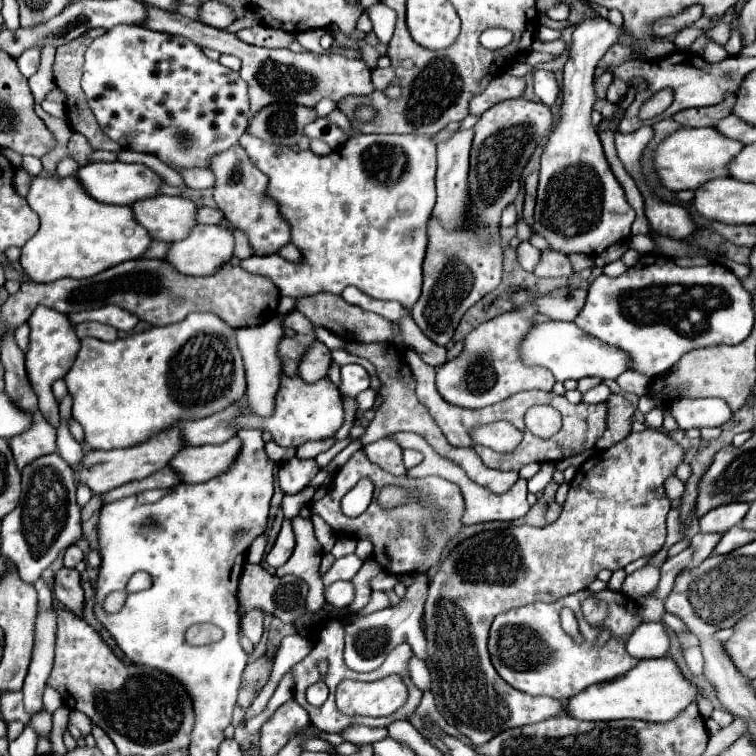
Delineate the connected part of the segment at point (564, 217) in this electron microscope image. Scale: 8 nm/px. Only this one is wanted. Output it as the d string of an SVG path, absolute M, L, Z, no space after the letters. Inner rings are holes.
M599 15L585 17L575 25L569 59L563 71L563 103L559 107L559 119L543 147L533 231L543 235L553 251L565 255L583 253L595 257L609 245L625 241L631 235L631 223L635 221L635 211L627 203L625 191L617 183L597 131L591 125L591 111L597 99L593 93L593 73L599 59L621 33L623 29L613 27Z

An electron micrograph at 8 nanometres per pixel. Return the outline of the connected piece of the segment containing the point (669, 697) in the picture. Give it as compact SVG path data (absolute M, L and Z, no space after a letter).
M661 657L661 659L645 659L639 661L633 671L627 671L625 675L587 687L579 695L573 695L565 701L565 715L581 721L613 721L613 719L641 719L641 721L669 721L677 717L679 711L683 711L691 701L695 701L699 689L687 681L681 671L677 669L673 659Z

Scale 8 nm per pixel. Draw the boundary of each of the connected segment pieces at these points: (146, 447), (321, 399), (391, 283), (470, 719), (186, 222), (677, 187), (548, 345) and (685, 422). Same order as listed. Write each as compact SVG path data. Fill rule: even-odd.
M175 425L171 429L165 429L165 431L149 437L145 443L139 443L139 447L125 447L125 449L111 449L111 451L89 451L81 459L79 467L75 469L77 483L87 485L95 495L101 495L101 493L115 489L123 483L129 483L135 479L145 479L147 475L163 469L179 449L183 449L181 429L179 429L179 425Z
M281 373L279 391L275 395L275 411L271 417L259 417L247 399L241 399L235 403L239 409L239 417L231 421L235 431L241 429L261 429L273 435L273 441L281 447L299 447L307 441L321 441L329 439L337 433L337 429L345 423L345 409L341 401L339 389L327 379L319 379L317 383L305 383L301 377L289 377Z
M243 133L241 137L241 147L245 149L247 157L251 159L251 163L259 169L259 171L265 171L265 175L269 177L269 187L267 187L267 195L273 197L277 203L279 203L279 209L281 209L281 215L291 223L291 242L301 251L303 255L303 261L299 265L293 265L281 257L275 257L275 255L269 255L269 257L247 257L247 259L241 259L239 267L249 271L249 273L255 273L255 275L263 275L267 279L273 279L275 287L279 289L279 293L283 297L301 297L301 295L309 295L309 293L321 293L321 291L327 291L327 293L341 293L347 285L355 285L357 289L361 289L363 293L375 297L375 299L381 299L381 301L399 301L403 307L411 309L419 295L421 295L421 263L423 263L423 257L425 257L425 243L427 243L427 221L431 217L431 211L435 207L435 141L433 141L433 135L353 135L349 137L347 145L343 145L341 149L337 151L331 151L329 155L315 155L311 153L309 149L307 151L295 151L295 149L289 149L289 147L277 147L273 143L265 143L261 139L253 139L249 133ZM401 151L405 155L405 175L401 175L401 179L397 181L391 181L391 179L379 179L375 175L383 175L387 171L393 169L395 165L395 153Z
M645 429L641 433L631 433L621 443L597 451L589 457L575 473L569 483L569 493L563 505L561 517L547 527L507 527L481 531L467 537L455 545L443 559L439 571L429 583L429 597L425 601L425 637L427 637L427 669L431 673L431 693L435 695L437 709L447 719L449 725L457 727L475 745L481 745L493 735L555 717L563 711L563 703L551 697L533 697L523 691L513 689L505 683L489 661L487 635L495 615L523 607L535 601L557 601L561 595L577 593L585 589L601 569L617 571L627 563L641 557L655 555L667 537L665 519L671 509L669 499L665 499L663 483L675 473L675 467L683 461L683 449L663 431Z
M153 195L131 205L135 221L147 229L151 239L173 243L189 233L195 227L193 219L197 207L185 197Z
M679 129L671 135L667 135L653 153L653 163L657 177L661 185L669 191L681 191L681 189L693 189L701 183L725 177L729 161L741 151L741 143L733 139L725 139L723 135L717 135L717 131L709 129Z
M565 321L535 323L521 339L519 353L525 365L547 367L553 373L553 377L561 383L567 379L581 379L581 377L617 379L617 375L627 371L625 355L621 355L621 351L601 343L599 339L593 339L591 335L585 335L585 331L581 331L575 323L565 323Z
M677 399L671 411L683 431L695 427L721 427L731 419L729 405L721 399Z

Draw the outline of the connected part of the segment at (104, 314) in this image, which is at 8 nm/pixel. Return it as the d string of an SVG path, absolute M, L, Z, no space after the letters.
M105 305L105 307L93 309L93 311L69 313L67 317L69 317L69 321L73 325L83 323L83 321L97 321L97 323L111 325L117 331L131 331L139 323L139 317L135 313L129 313L129 311L125 311L125 309L117 307L117 305Z

